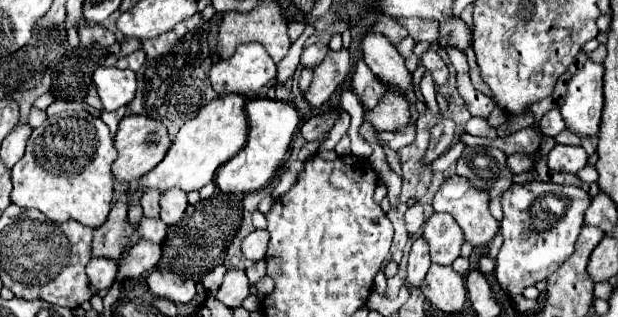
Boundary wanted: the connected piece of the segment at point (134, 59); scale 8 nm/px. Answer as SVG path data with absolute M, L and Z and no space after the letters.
M139 49L139 51L135 51L135 53L127 55L127 57L119 57L119 61L115 65L119 69L133 69L133 71L137 71L143 65L143 61L145 61L145 51Z

